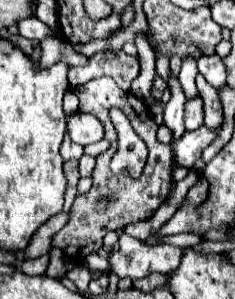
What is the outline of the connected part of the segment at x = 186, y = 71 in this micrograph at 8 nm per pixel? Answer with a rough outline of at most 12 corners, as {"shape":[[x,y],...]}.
{"shape":[[184,60],[180,82],[188,100],[198,96],[196,60]]}

